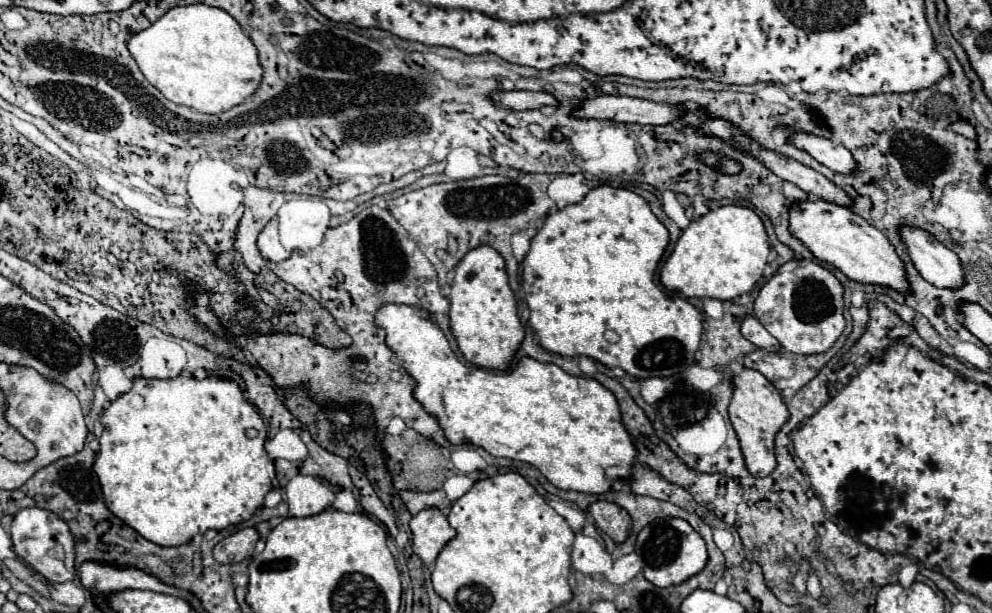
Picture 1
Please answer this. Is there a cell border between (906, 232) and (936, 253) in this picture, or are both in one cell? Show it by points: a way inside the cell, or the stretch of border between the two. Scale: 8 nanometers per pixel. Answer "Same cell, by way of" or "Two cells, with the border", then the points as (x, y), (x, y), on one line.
Same cell, by way of (920, 243)

